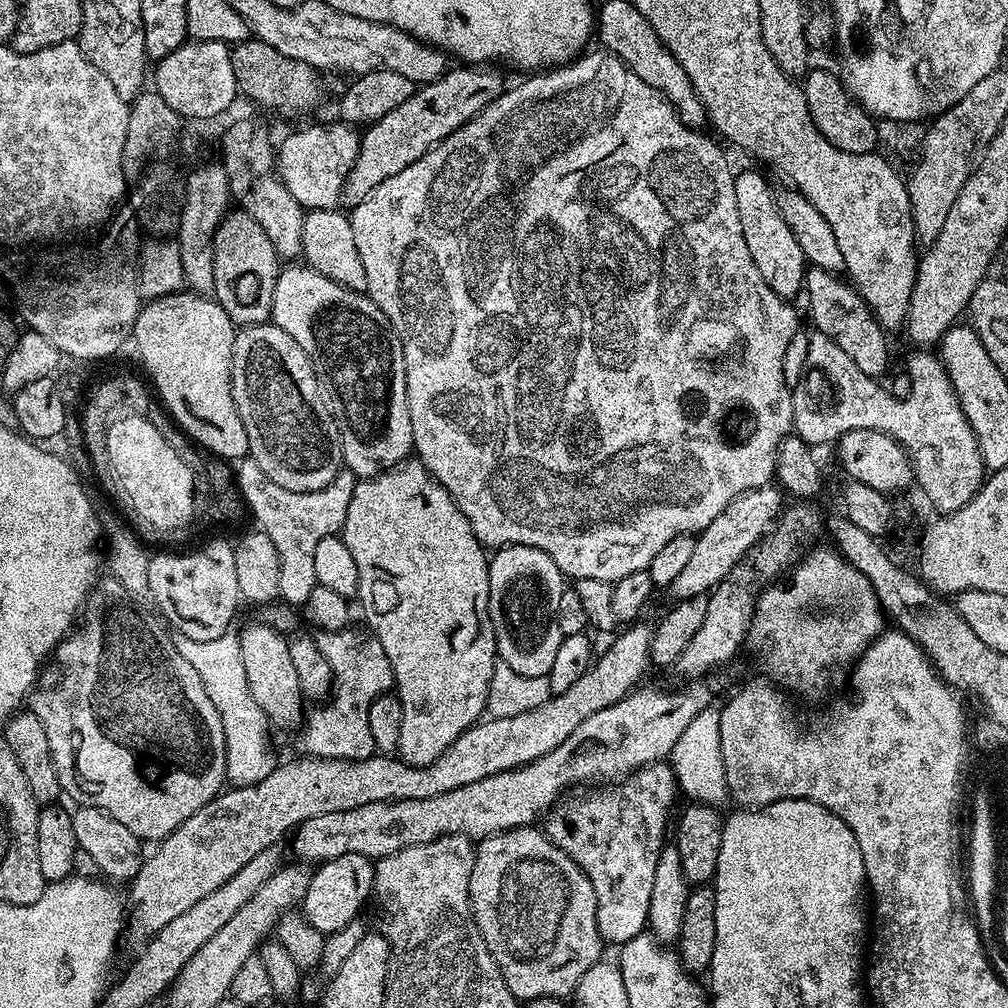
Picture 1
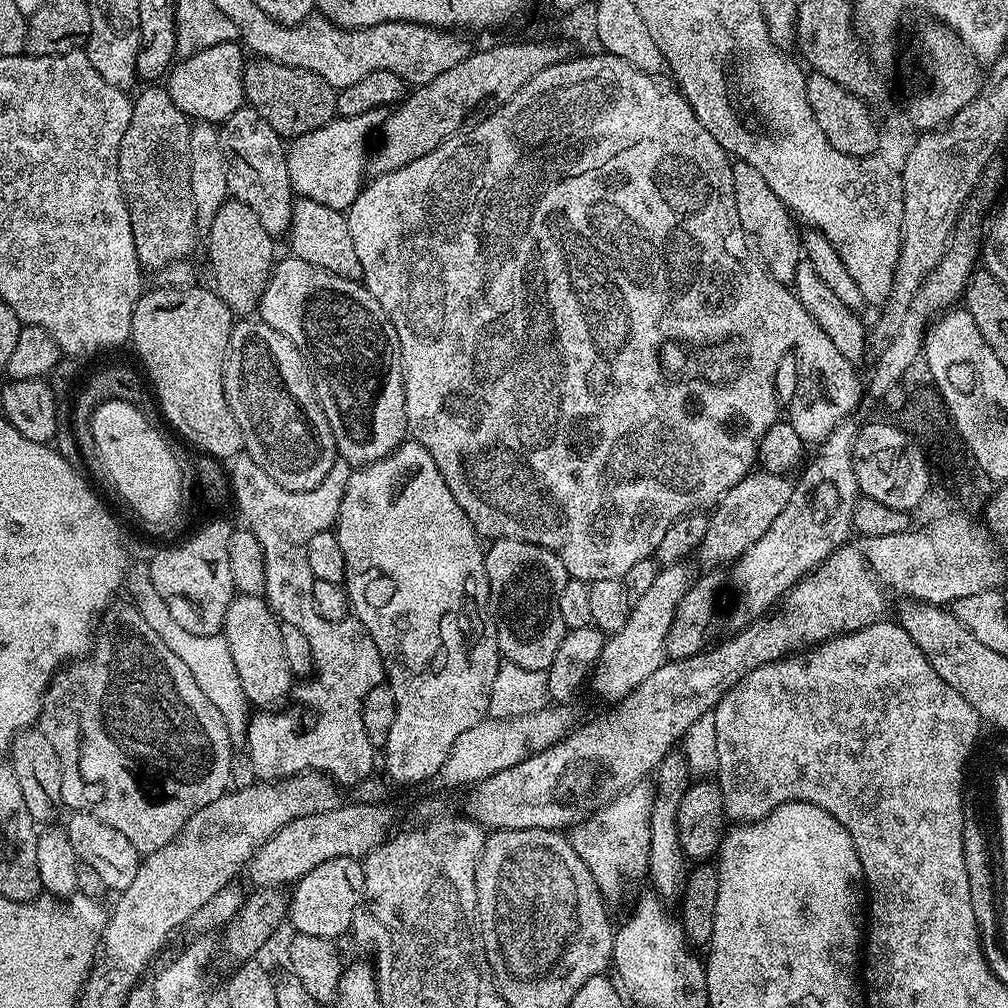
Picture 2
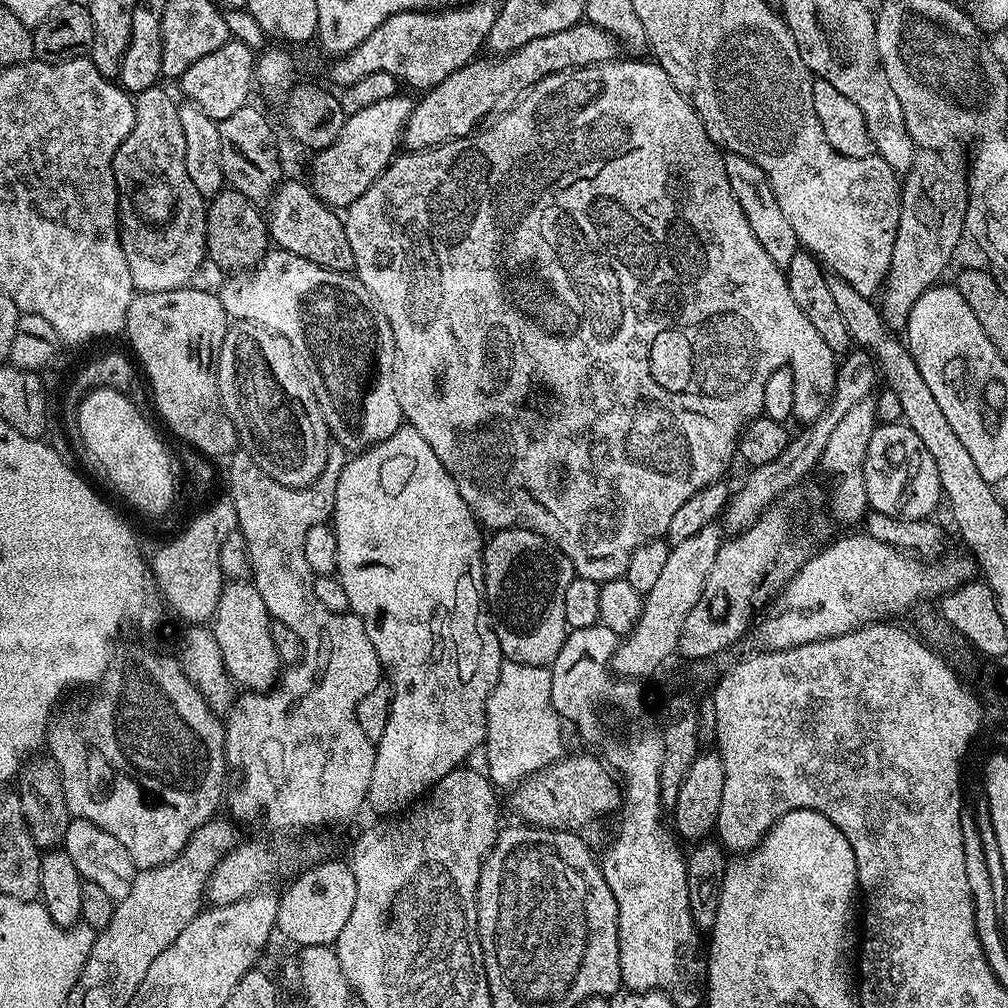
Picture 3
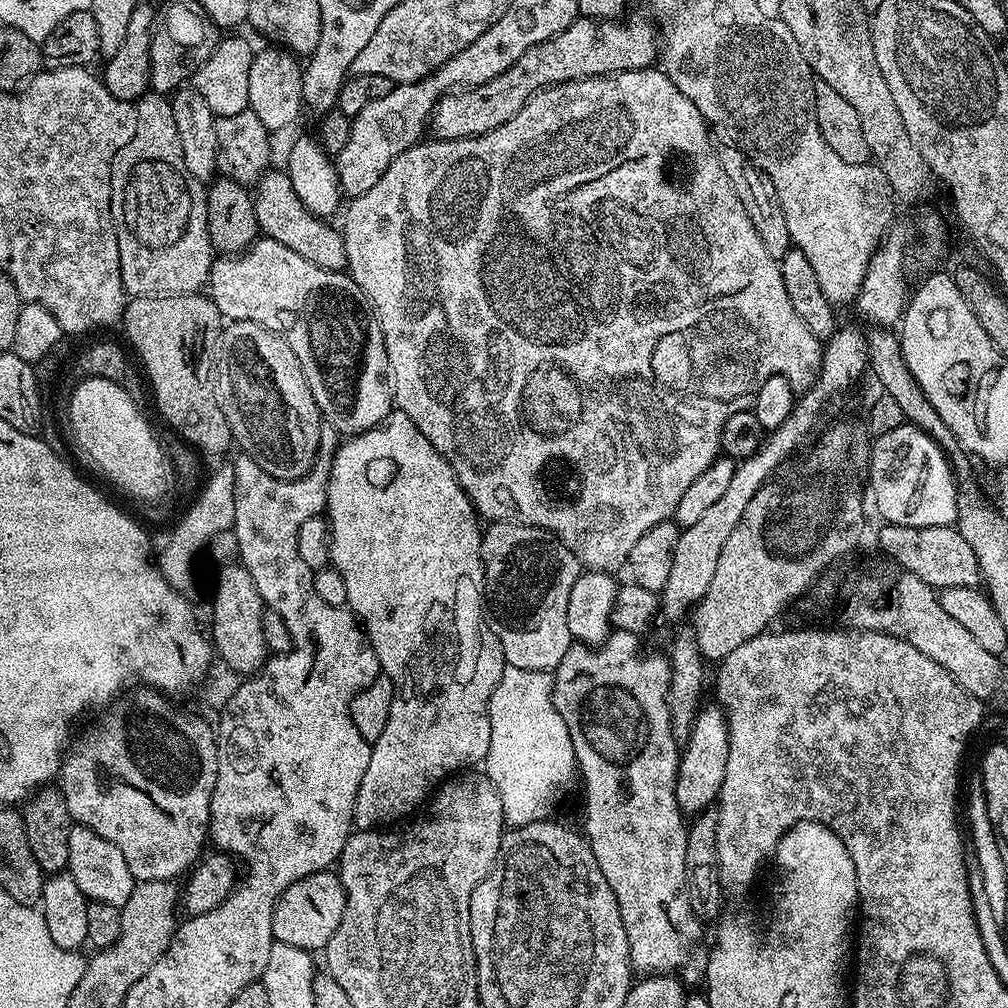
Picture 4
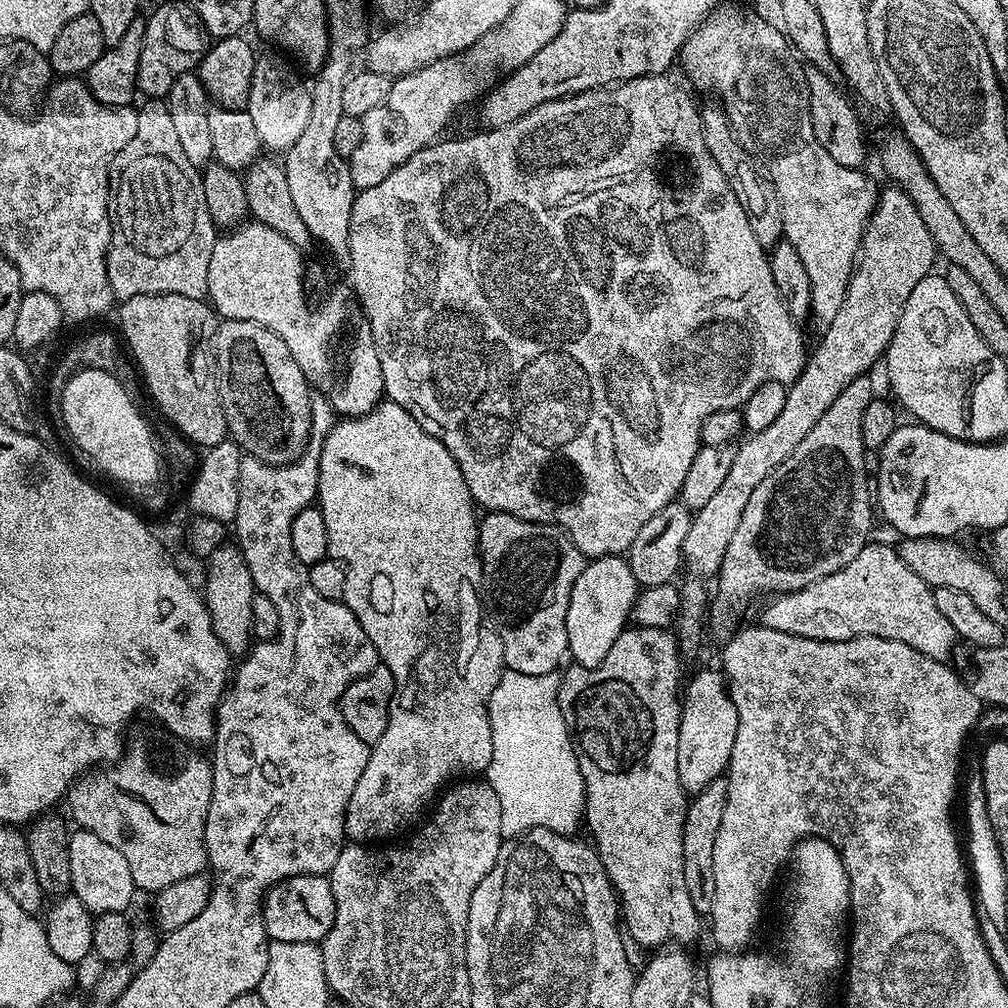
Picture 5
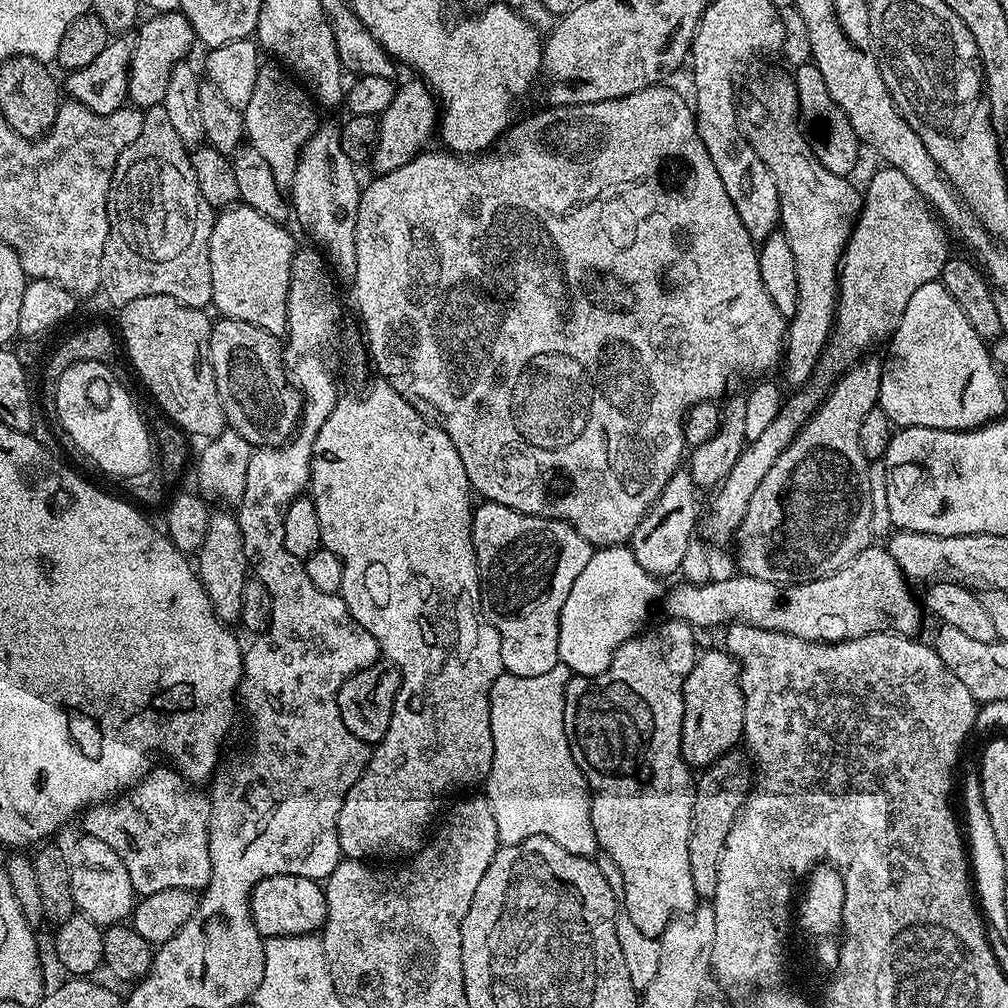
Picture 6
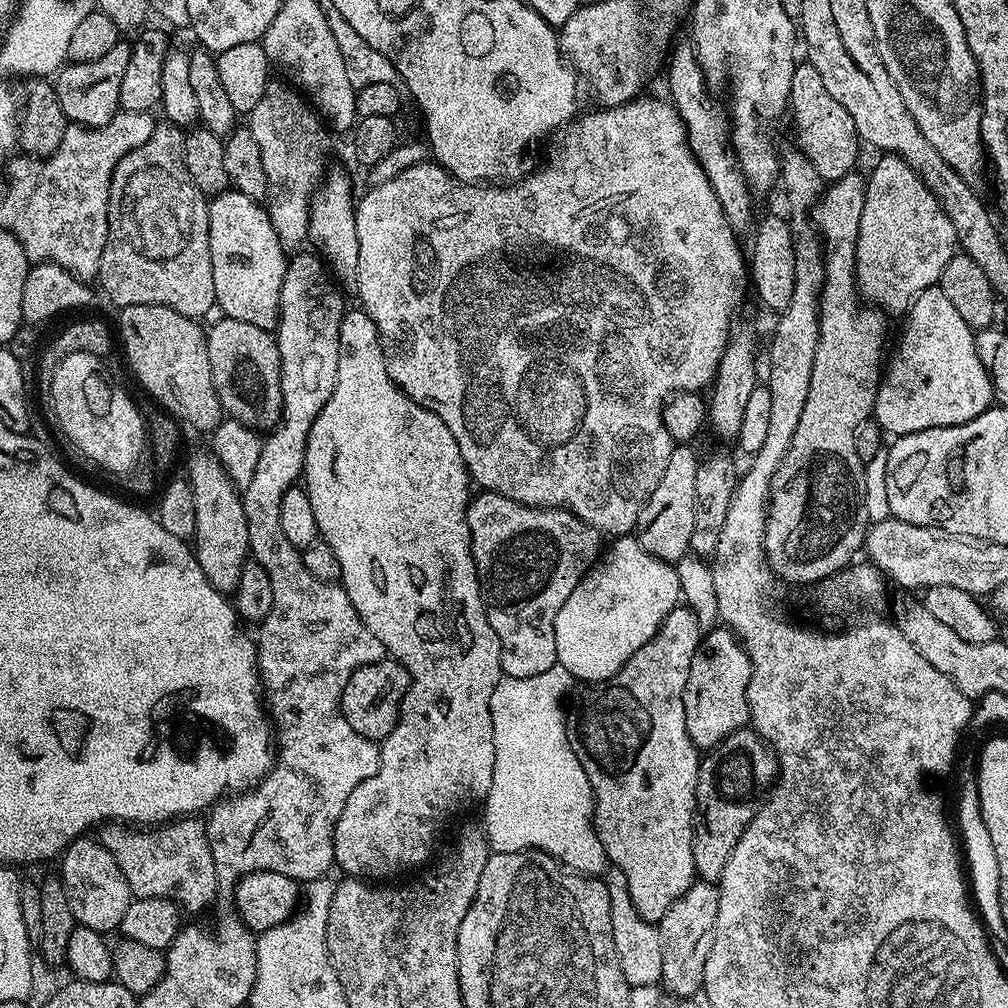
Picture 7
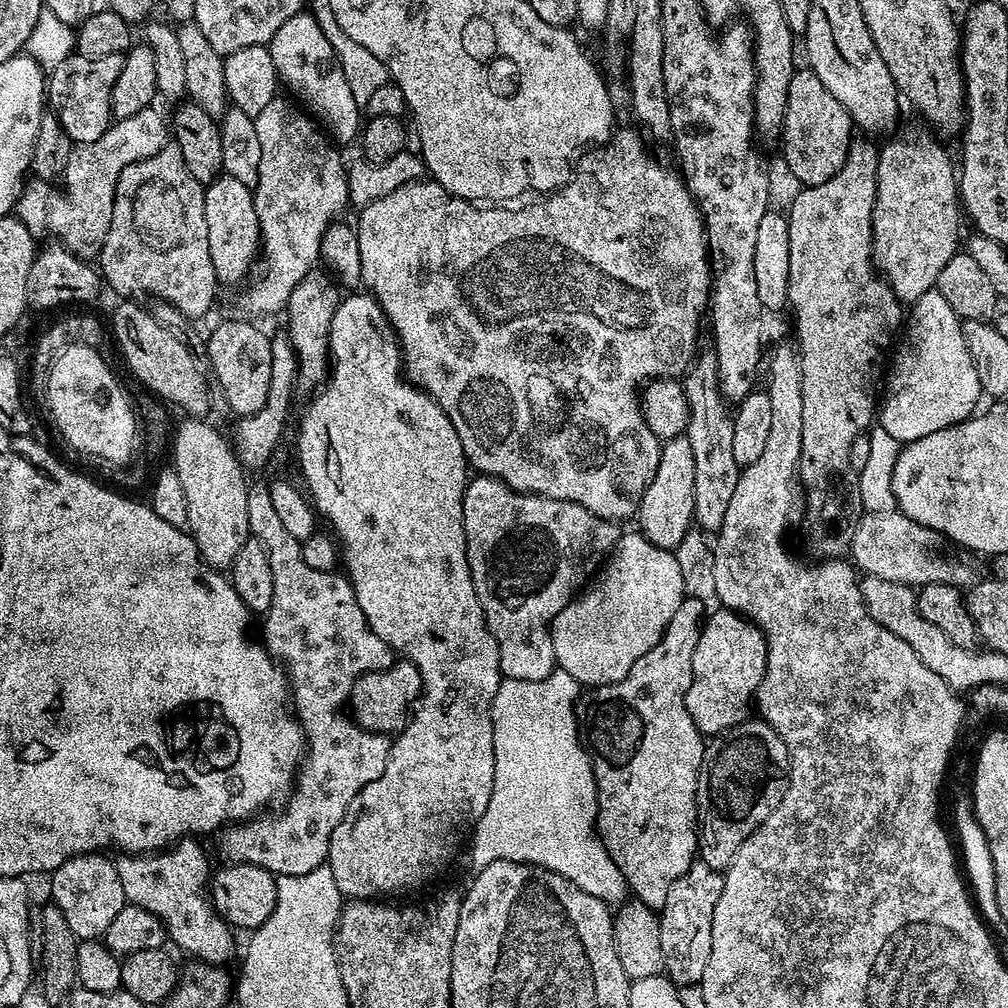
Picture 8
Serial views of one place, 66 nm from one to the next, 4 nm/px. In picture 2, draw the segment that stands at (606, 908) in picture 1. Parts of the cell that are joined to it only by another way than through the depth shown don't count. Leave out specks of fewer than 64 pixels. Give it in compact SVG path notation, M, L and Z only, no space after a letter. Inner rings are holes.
M648 782L635 784L633 788L627 790L608 804L606 808L600 808L593 812L587 820L573 824L567 833L567 838L578 850L578 858L590 866L590 874L594 874L594 882L598 882L598 890L604 895L605 901L620 900L624 896L624 891L628 888L631 880L636 880L645 875L648 871L648 855L650 854L651 842L651 807L654 806L655 794L653 785Z

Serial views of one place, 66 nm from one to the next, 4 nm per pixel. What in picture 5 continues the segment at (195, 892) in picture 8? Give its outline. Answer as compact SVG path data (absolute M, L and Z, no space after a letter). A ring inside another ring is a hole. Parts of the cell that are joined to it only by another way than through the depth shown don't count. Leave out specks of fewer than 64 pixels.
M140 732L133 740L131 737L123 757L115 761L114 766L107 770L92 770L79 777L69 787L66 797L66 805L76 819L75 827L98 834L102 842L110 842L110 846L114 846L114 850L126 858L133 885L139 891L141 888L149 894L160 892L182 878L204 872L208 862L204 849L204 827L212 797L212 766L209 757L205 753L203 756L200 753L203 751L185 744L183 740L173 739L172 744L168 744L169 737L164 736L147 736Z

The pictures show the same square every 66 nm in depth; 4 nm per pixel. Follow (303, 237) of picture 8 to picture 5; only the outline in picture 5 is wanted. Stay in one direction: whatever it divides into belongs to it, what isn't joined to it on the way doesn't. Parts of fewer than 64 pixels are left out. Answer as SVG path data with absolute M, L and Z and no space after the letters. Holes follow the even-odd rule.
M257 55L256 61L254 62L254 74L250 78L250 98L248 99L246 111L250 114L252 121L254 121L254 130L258 130L258 138L260 139L261 145L267 151L269 148L272 152L283 154L287 152L290 146L294 146L294 142L298 142L298 134L302 134L302 130L306 130L306 122L310 122L310 102L312 101L312 94L309 85L307 83L303 84L300 81L299 74L301 75L301 73L283 55L275 55Z

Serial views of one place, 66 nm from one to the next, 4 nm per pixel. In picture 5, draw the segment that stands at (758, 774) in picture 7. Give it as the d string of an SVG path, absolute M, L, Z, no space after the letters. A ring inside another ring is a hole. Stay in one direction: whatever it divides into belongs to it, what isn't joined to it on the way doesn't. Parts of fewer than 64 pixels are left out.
M727 779L710 782L706 790L689 799L682 826L682 874L686 877L686 890L690 890L690 902L694 902L694 910L701 914L711 913L714 906L714 838L718 838L718 825L722 822L722 810L726 810L727 794Z

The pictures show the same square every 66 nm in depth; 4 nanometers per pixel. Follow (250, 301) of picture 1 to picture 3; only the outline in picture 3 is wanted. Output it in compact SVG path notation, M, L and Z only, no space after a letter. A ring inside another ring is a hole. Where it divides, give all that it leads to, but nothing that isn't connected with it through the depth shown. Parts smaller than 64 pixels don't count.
M231 186L220 189L217 196L207 201L208 225L206 226L206 256L221 268L224 274L244 274L255 269L263 256L270 251L268 221L261 205L255 200L246 198Z

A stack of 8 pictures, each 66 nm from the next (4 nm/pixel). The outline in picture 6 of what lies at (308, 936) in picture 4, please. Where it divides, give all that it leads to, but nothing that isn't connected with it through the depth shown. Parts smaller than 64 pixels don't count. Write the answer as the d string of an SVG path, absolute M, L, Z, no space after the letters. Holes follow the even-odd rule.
M264 876L258 886L250 894L250 914L254 918L254 926L258 926L261 936L310 936L319 933L326 922L328 903L324 897L324 889L319 879L311 876Z

